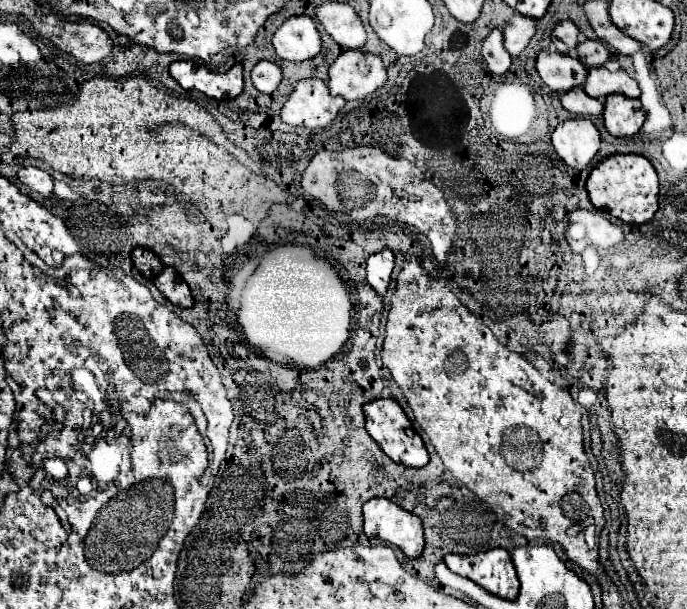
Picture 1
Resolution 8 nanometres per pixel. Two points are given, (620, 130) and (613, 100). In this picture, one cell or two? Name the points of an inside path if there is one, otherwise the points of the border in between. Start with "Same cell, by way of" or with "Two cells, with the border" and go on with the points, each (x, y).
Same cell, by way of (615, 128)

